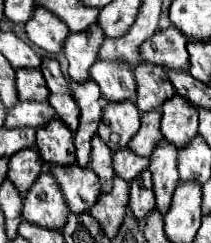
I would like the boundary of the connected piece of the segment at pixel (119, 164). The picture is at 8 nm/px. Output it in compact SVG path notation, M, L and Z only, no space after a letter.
M131 149L117 151L113 155L113 169L127 183L131 183L135 177L139 177L139 173L143 173L147 167L149 167L149 159L135 155Z

